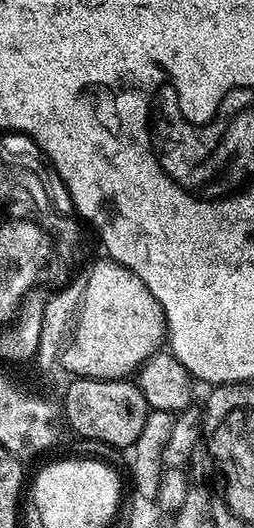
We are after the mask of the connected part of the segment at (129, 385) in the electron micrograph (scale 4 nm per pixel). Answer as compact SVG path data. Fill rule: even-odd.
M75 378L70 381L67 393L63 396L61 412L65 424L76 432L76 437L92 442L100 440L115 448L130 449L138 440L148 414L147 403L139 390L138 383L130 379L89 380Z

